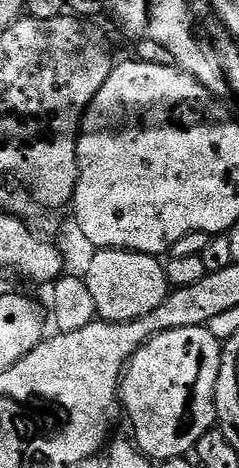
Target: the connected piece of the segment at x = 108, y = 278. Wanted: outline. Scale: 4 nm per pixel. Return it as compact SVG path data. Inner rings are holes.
M98 249L93 252L94 260L90 267L94 272L85 276L88 289L92 289L92 297L96 297L99 309L106 307L134 307L142 303L143 312L155 311L168 294L165 266L155 256L141 255L135 251L112 251ZM101 267L110 267L110 275L106 271L98 271Z

